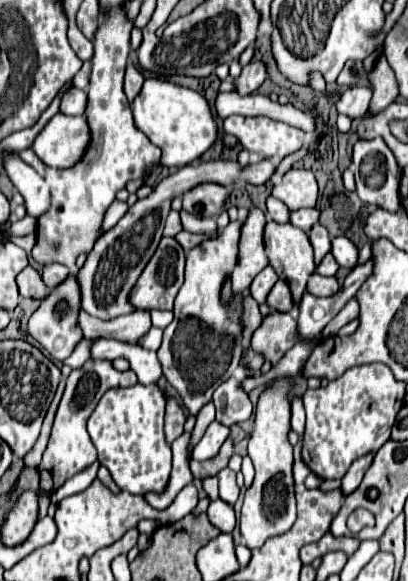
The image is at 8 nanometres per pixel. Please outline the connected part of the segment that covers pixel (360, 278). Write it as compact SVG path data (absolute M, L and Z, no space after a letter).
M372 260L360 264L360 268L354 268L348 274L344 286L330 297L316 298L310 292L306 292L298 304L300 338L320 338L324 326L356 295L358 288L372 276L372 270L374 270Z

